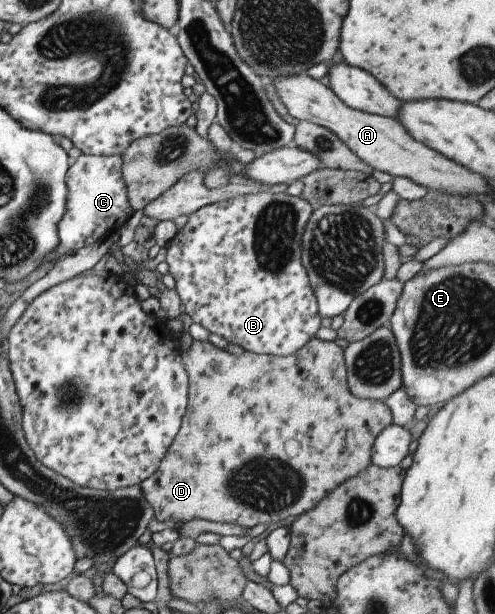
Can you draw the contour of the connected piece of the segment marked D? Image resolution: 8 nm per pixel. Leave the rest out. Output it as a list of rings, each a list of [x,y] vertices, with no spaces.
[[[317,337],[311,338],[301,349],[297,349],[295,353],[286,356],[276,356],[267,354],[256,354],[244,351],[239,356],[234,356],[223,349],[219,349],[207,340],[193,340],[189,348],[185,351],[179,351],[181,355],[181,365],[187,373],[187,405],[185,405],[185,413],[181,419],[181,425],[171,441],[171,445],[167,447],[165,455],[161,457],[157,469],[151,473],[147,479],[139,483],[141,495],[143,499],[149,503],[153,517],[157,521],[178,522],[182,525],[193,519],[205,519],[206,521],[217,523],[237,523],[239,527],[255,527],[255,525],[263,525],[279,523],[280,521],[292,520],[299,514],[305,513],[315,507],[315,503],[319,503],[339,484],[351,477],[355,477],[359,471],[363,471],[365,467],[371,464],[369,453],[371,453],[371,445],[375,441],[375,435],[387,425],[392,423],[391,411],[385,405],[385,402],[371,398],[353,397],[348,390],[346,380],[346,367],[343,361],[343,350],[333,341],[325,342]]]

